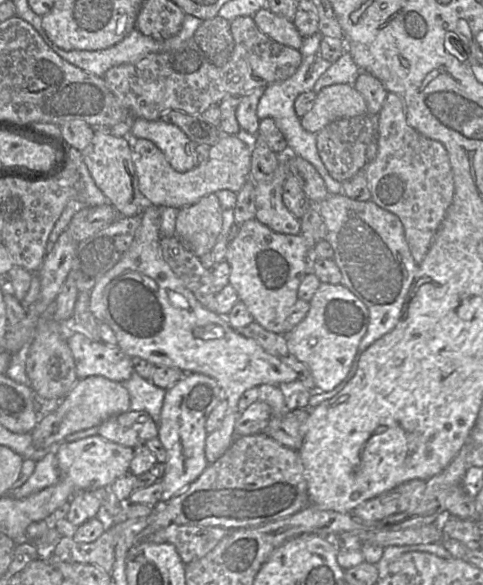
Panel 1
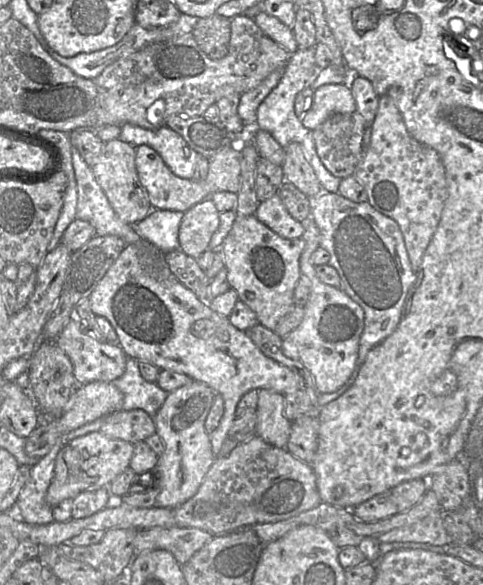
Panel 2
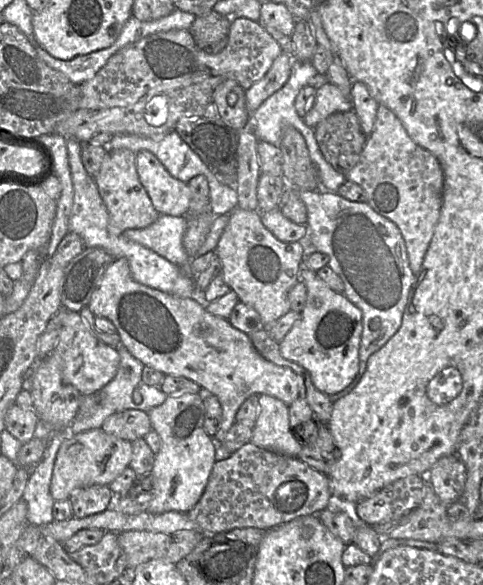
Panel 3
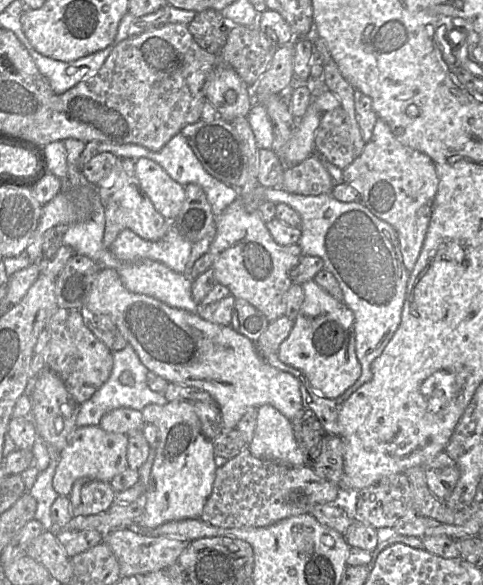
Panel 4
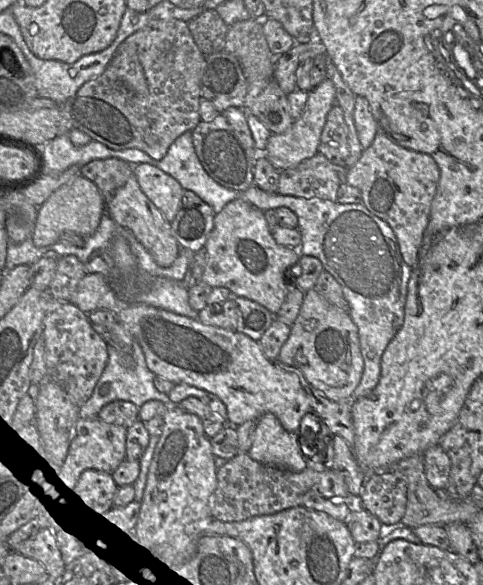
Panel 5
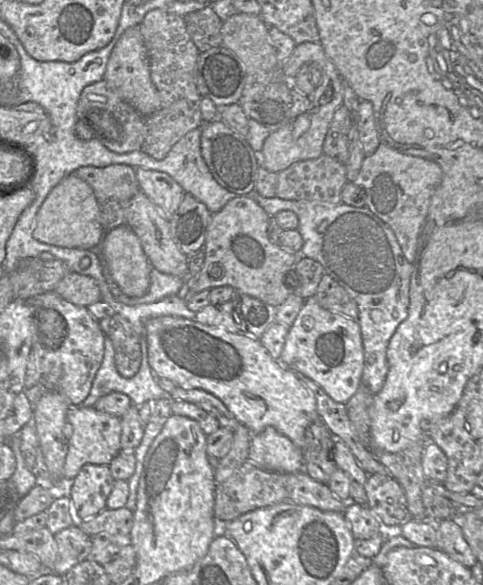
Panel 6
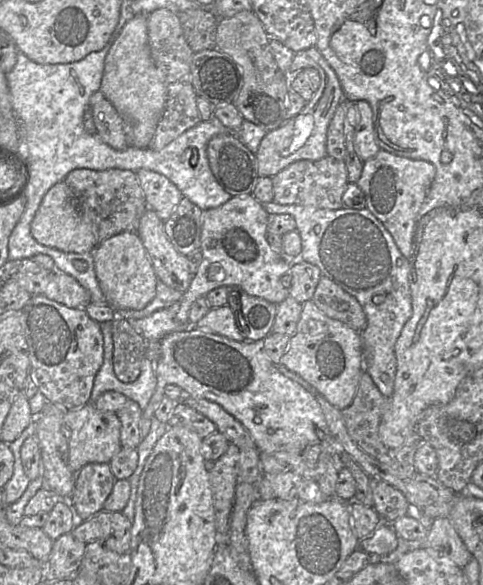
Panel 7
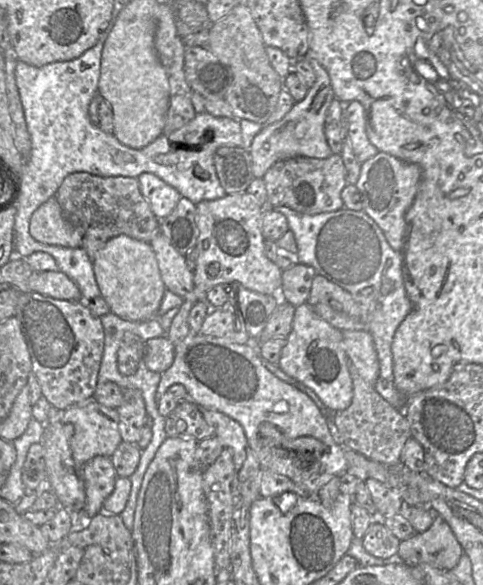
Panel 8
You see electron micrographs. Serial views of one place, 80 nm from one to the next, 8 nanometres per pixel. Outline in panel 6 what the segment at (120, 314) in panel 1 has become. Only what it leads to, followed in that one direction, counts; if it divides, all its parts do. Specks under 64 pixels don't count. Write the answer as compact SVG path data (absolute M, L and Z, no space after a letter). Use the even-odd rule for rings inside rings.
M75 272L68 273L55 286L54 292L66 301L88 307L101 301L101 291L96 281L87 276ZM159 316L150 318L145 323L145 338L148 348L149 365L157 378L165 378L172 381L176 386L184 389L200 389L220 399L226 408L233 414L241 425L246 426L252 434L261 433L266 427L272 426L279 433L289 438L292 443L302 450L305 445L305 433L311 423L320 417L317 409L317 402L312 391L293 372L285 370L279 361L274 360L259 339L245 333L231 333L224 328L202 324L193 319L178 316Z

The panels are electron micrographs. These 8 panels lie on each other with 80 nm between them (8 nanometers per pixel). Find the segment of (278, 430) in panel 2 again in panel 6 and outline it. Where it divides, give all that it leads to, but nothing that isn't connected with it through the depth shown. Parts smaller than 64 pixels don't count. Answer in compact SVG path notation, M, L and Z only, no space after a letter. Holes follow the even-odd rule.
M272 426L252 435L247 461L259 469L278 473L291 474L304 469L301 449Z

